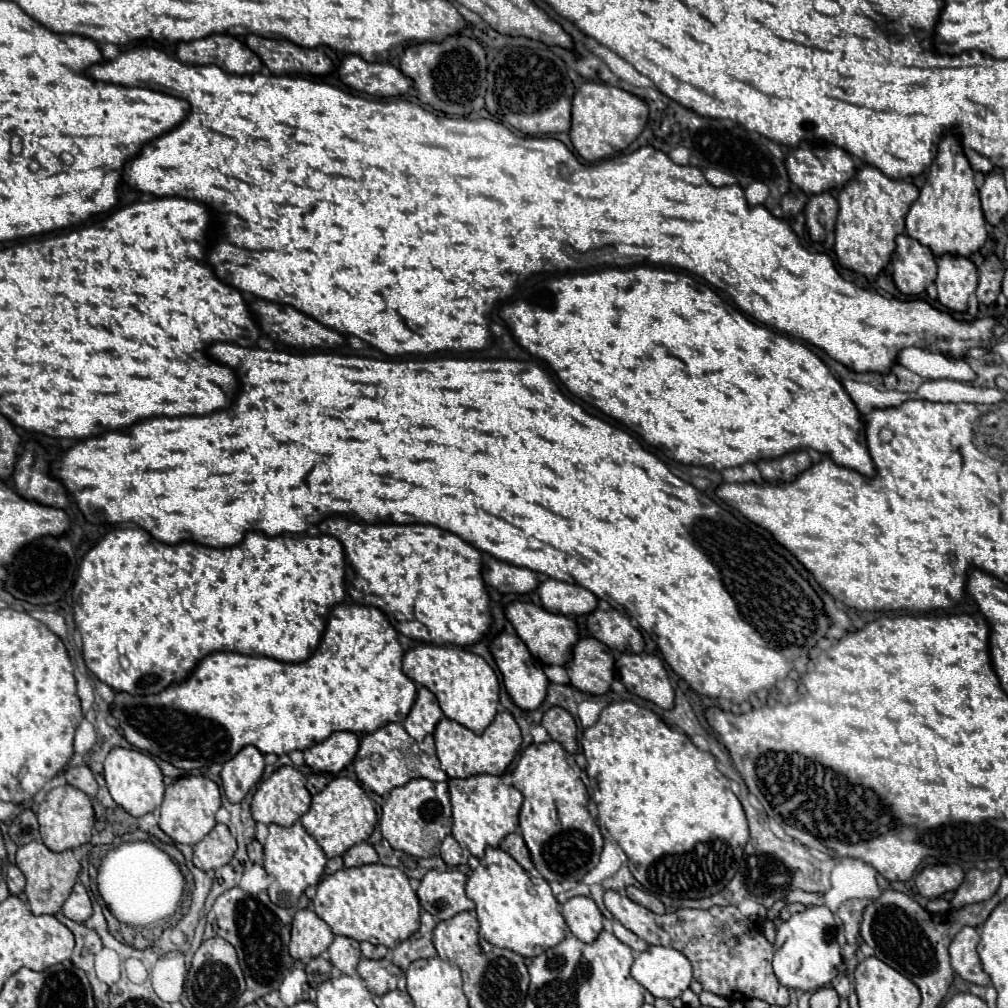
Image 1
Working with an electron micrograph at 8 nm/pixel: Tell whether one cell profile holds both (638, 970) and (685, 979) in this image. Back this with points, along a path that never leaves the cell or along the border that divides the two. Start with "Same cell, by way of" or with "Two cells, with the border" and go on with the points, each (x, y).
Same cell, by way of (671, 963), (684, 968)

